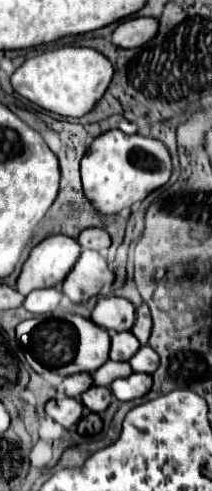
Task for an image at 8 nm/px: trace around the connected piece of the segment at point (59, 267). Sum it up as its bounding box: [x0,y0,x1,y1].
[18,235,80,295]

